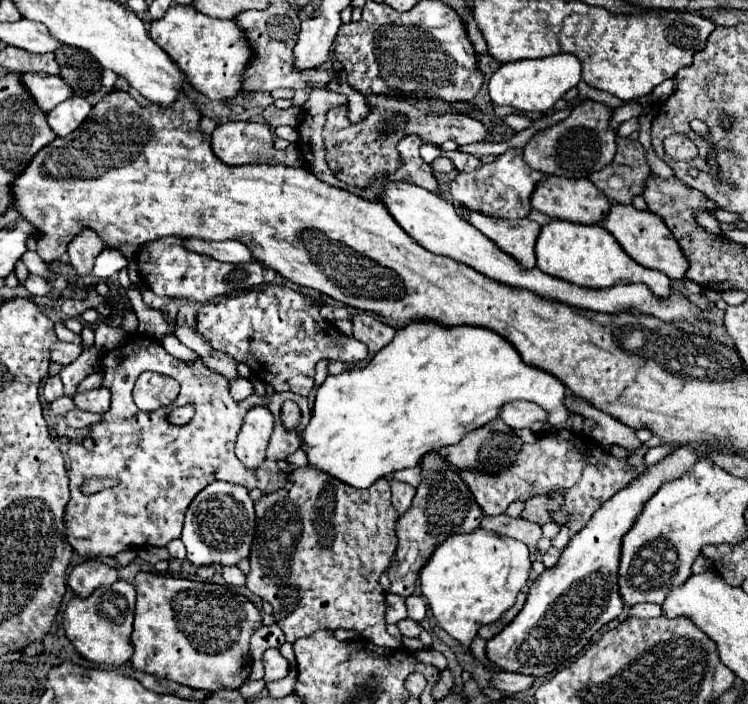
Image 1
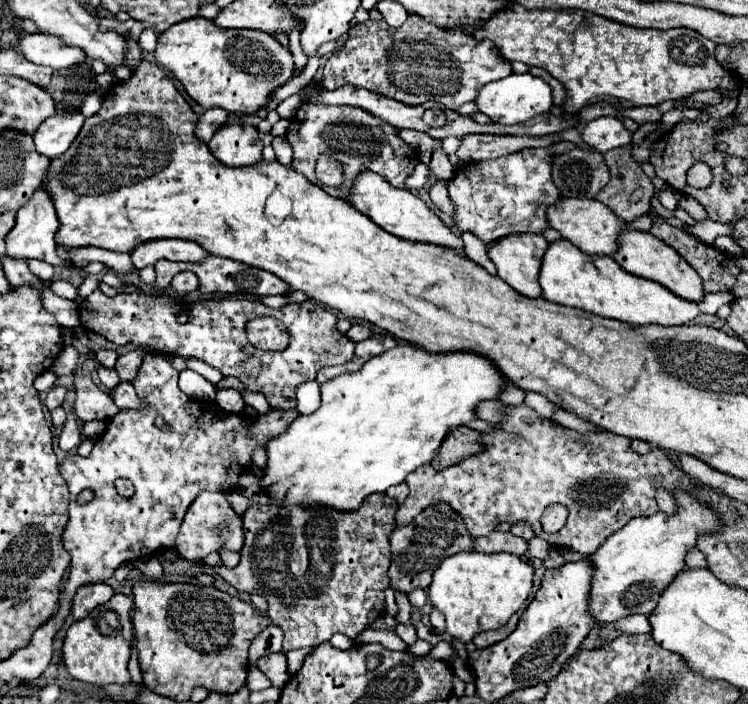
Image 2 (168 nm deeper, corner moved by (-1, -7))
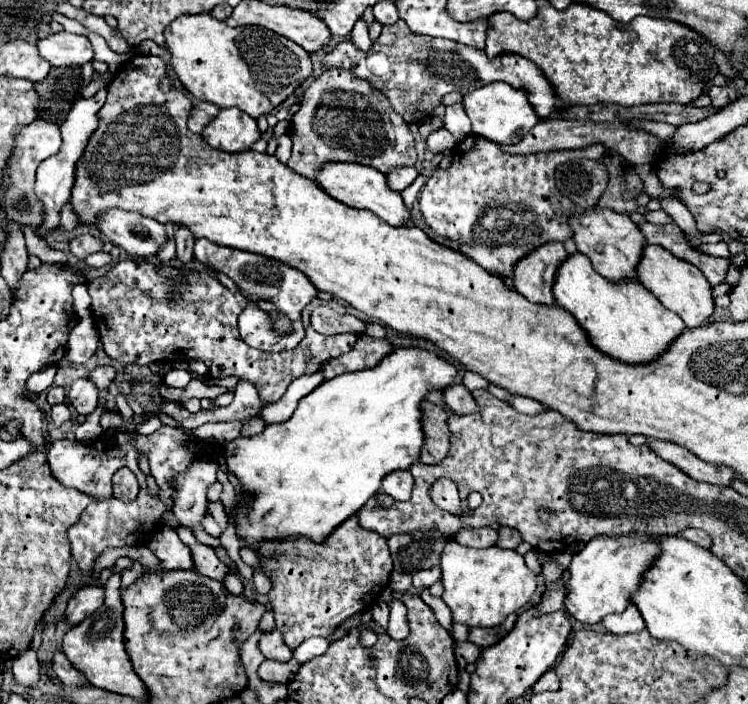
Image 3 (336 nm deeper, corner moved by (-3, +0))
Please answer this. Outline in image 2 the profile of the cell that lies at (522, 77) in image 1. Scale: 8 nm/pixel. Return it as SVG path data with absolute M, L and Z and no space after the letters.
M511 74L507 78L501 78L499 82L485 84L485 88L475 98L475 104L477 110L487 114L495 124L521 124L535 116L547 114L553 106L553 98L549 84L543 82L541 78L533 74Z

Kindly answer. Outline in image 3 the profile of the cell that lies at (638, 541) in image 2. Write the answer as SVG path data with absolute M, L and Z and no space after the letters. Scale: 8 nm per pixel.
M631 531L631 533L617 535L617 537L599 535L599 537L591 539L581 551L577 551L573 555L571 565L569 565L571 579L567 581L567 597L565 597L567 613L581 623L599 623L609 613L623 613L627 609L627 605L631 605L633 593L641 587L645 573L659 559L659 555L661 555L661 537L651 535L651 533Z

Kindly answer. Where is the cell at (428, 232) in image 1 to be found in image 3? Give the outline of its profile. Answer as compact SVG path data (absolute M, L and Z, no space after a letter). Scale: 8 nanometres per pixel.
M329 163L321 169L321 173L317 175L315 179L321 187L327 189L327 193L349 205L349 207L355 207L355 209L369 209L373 211L381 221L389 223L391 227L407 227L407 225L413 225L413 211L411 207L405 205L403 197L399 191L391 189L389 183L387 183L387 177L369 167L369 165L357 165L357 163Z

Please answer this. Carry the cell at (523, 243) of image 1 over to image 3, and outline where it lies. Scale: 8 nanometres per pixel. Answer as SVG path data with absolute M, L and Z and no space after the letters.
M549 241L525 257L521 257L513 265L513 283L515 289L533 303L553 303L551 285L555 279L555 271L561 261L567 257L563 243Z

